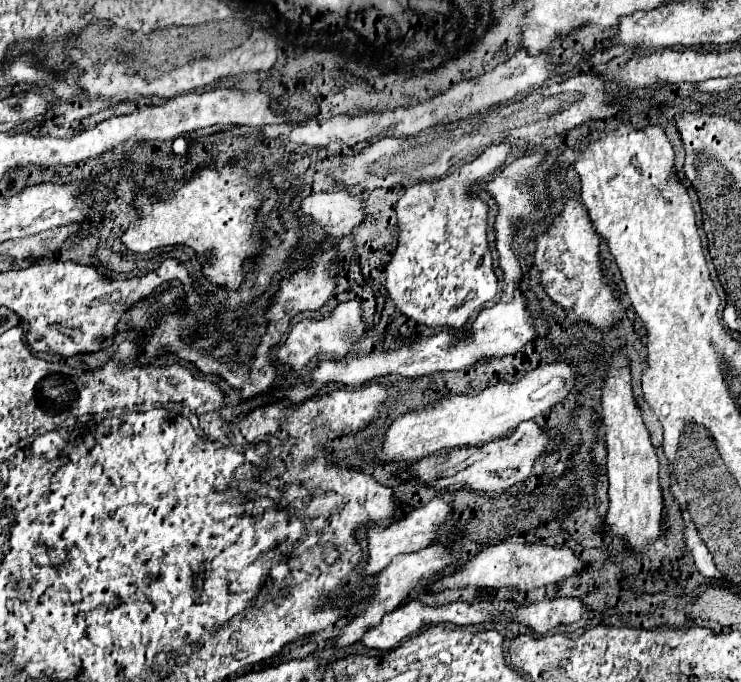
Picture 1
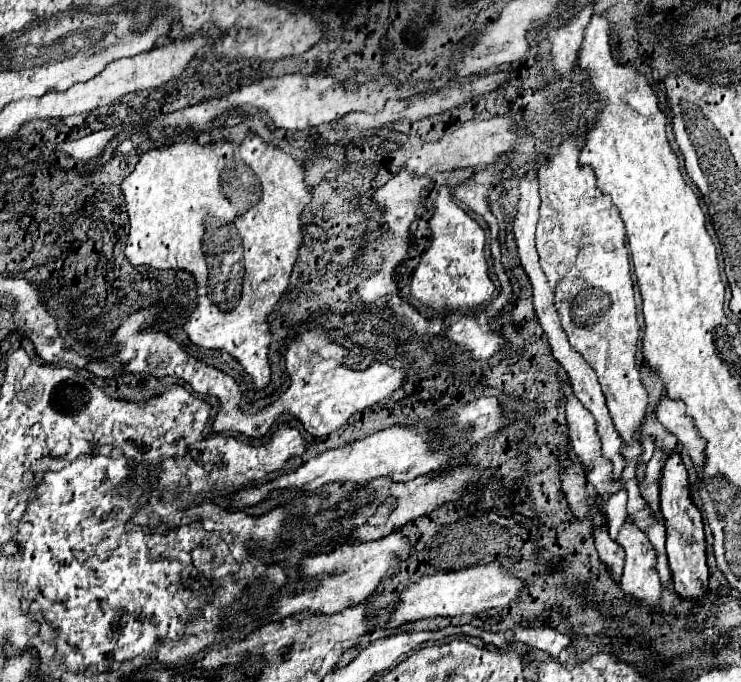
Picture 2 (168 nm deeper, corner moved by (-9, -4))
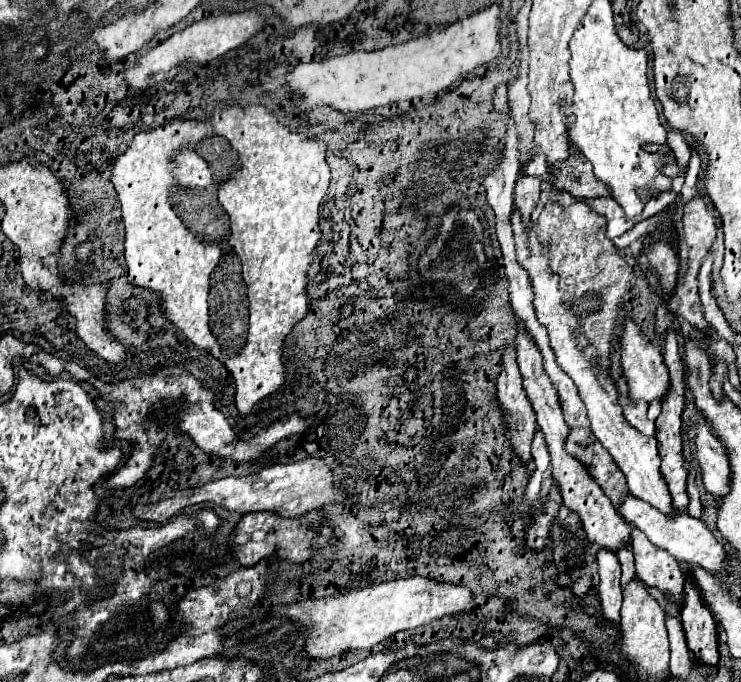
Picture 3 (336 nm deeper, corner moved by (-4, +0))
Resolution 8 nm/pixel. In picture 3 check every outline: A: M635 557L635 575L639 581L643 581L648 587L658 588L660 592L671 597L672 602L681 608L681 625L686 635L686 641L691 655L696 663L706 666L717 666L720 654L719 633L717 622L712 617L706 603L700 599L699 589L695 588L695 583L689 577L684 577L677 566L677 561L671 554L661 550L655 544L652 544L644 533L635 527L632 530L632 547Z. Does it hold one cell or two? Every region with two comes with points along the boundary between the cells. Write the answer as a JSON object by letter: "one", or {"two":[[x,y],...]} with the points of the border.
{"A":{"two":[[685,577],[683,592],[682,607]]}}

